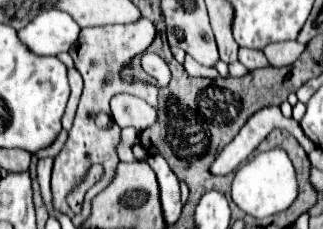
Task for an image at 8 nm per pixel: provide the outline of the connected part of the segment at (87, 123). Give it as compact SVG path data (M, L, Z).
M140 18L138 22L130 22L130 24L110 24L110 26L94 26L94 28L82 28L82 34L78 38L78 42L70 48L70 56L74 60L76 70L82 74L84 78L84 92L76 110L76 118L74 124L68 132L68 140L64 144L64 148L60 150L60 154L54 158L54 168L52 168L52 194L54 194L54 204L64 206L64 212L68 212L66 206L66 194L78 184L78 180L84 176L84 172L88 170L90 164L98 162L96 156L110 156L110 168L116 168L116 150L114 146L120 140L120 128L114 124L114 120L108 116L110 112L110 98L118 92L130 92L130 94L138 94L140 98L144 98L150 106L156 108L156 86L154 84L146 84L142 80L124 80L122 78L122 70L128 68L128 62L144 52L154 38L156 30L152 26L150 20Z

